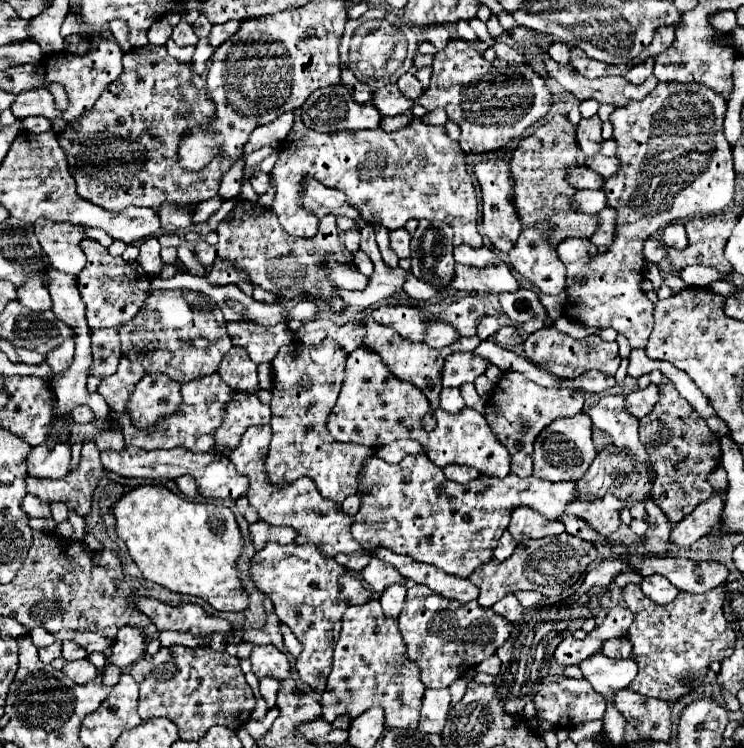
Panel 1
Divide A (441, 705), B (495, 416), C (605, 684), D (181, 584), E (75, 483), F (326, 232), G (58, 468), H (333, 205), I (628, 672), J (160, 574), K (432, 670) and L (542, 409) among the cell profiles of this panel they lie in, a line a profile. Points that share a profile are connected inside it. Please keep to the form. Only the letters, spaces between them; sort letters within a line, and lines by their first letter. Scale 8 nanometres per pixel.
A
B L
C I
D J
E
F
G
H
K

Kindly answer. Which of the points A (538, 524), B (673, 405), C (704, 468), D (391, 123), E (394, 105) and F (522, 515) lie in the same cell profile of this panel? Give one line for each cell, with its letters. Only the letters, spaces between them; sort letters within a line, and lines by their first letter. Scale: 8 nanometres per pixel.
A F
B C
D
E

